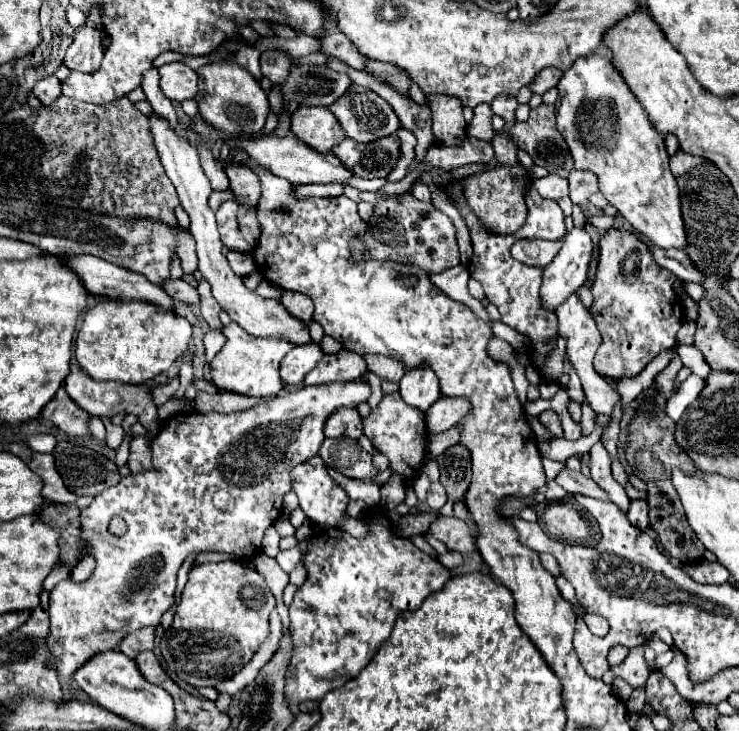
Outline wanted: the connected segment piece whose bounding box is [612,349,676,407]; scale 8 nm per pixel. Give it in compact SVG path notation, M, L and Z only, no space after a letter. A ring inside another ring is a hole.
M670 349L670 351L662 351L654 361L650 361L646 365L646 369L638 375L638 377L632 377L632 379L626 379L626 377L620 377L620 379L612 379L618 393L622 395L622 399L626 399L626 407L636 399L640 397L642 393L646 393L652 383L654 383L654 377L670 363L670 359L676 355L676 349Z

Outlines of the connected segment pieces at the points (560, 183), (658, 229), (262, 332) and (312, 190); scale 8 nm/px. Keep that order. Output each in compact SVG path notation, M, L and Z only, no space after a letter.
M548 175L548 177L536 179L536 181L532 181L532 187L544 199L560 201L560 199L568 197L568 181L564 177L558 177L558 175Z
M604 55L580 57L568 71L564 71L558 83L560 99L556 105L556 121L558 131L566 139L570 153L574 157L576 169L592 171L598 177L600 191L604 197L618 209L618 213L634 227L634 231L642 233L654 245L662 249L688 249L688 235L682 219L680 191L678 183L668 167L668 151L664 145L664 137L652 125L648 113L640 105L640 101L628 89L622 73L612 65L612 61Z
M152 117L150 121L152 121L152 137L154 137L154 143L156 143L160 161L166 169L166 175L170 177L170 181L174 183L174 187L178 191L180 205L184 207L184 211L190 217L190 231L196 239L196 251L198 251L198 259L200 259L198 269L210 281L214 299L220 303L222 309L228 311L232 321L236 321L242 329L246 329L248 333L252 333L256 337L286 339L294 347L312 343L310 331L308 331L304 321L290 315L284 309L284 305L278 303L276 299L262 299L254 291L248 291L244 287L242 279L238 275L234 275L234 271L228 265L228 259L222 255L222 241L220 241L220 235L218 235L218 229L216 229L216 217L214 217L214 211L208 207L208 197L210 197L212 189L210 189L208 177L202 171L196 149L186 139L178 137L174 131L170 131L170 127L164 119Z
M328 183L328 185L300 185L296 187L298 197L338 197L344 193L344 185Z

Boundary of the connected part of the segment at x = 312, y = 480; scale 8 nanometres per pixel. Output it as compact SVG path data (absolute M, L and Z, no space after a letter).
M318 455L310 457L310 461L304 461L302 465L298 465L294 469L294 493L298 495L300 509L306 513L306 517L310 521L314 521L316 525L320 525L322 529L340 527L342 521L350 519L348 511L346 511L350 499L348 499L346 491L340 485L336 485L336 481L328 475L328 469Z

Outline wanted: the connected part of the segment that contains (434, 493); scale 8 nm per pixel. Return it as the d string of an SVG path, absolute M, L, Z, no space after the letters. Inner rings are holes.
M432 483L428 495L426 495L426 505L432 509L432 511L438 511L444 503L448 501L448 495L444 491L444 487L440 483Z

